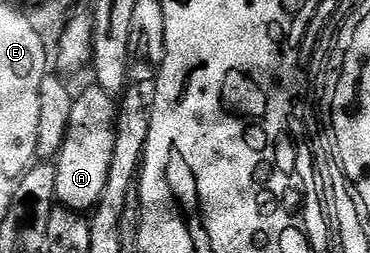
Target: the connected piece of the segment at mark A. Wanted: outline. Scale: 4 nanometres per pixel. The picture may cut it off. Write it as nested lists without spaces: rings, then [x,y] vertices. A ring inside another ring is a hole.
[[[98,85],[90,86],[75,95],[73,113],[69,115],[67,137],[55,163],[56,200],[67,210],[80,213],[87,213],[98,207],[105,193],[113,165],[115,128],[119,117],[116,96],[105,93],[105,89]]]

